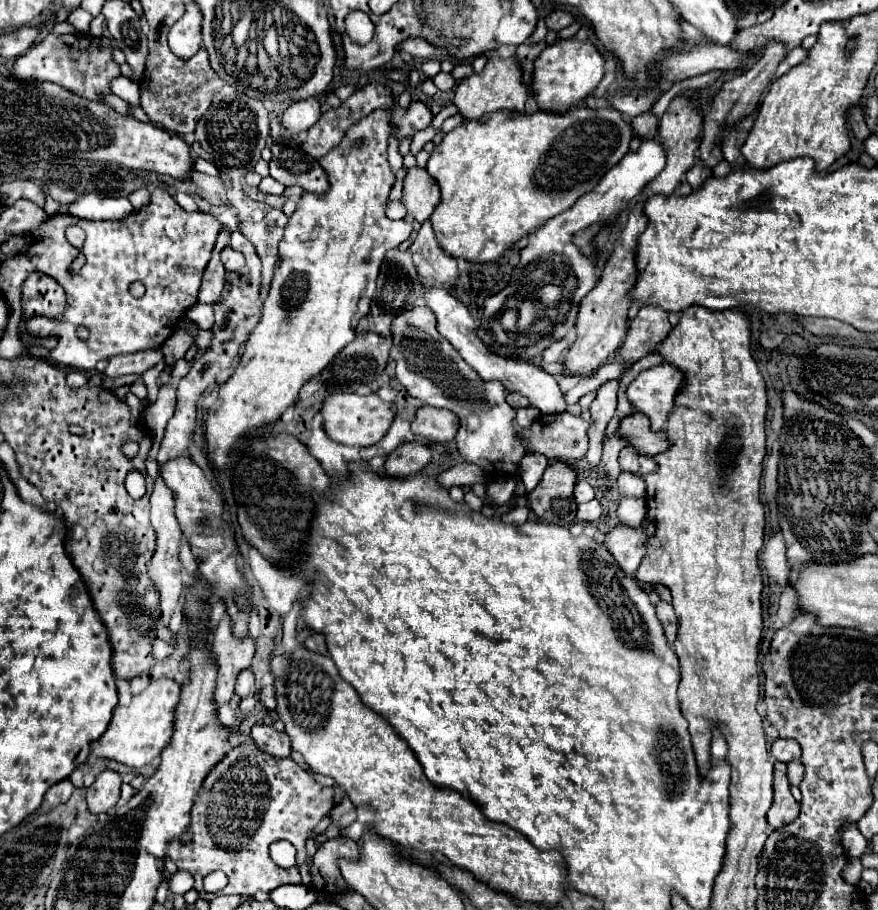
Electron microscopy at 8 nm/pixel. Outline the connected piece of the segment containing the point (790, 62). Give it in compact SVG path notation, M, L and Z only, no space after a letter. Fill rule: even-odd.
M795 47L795 49L791 49L791 51L785 55L783 63L779 63L779 67L777 67L777 71L775 71L775 77L785 75L791 67L795 67L797 63L801 63L801 61L805 59L805 55L807 55L807 51L805 51L803 47Z

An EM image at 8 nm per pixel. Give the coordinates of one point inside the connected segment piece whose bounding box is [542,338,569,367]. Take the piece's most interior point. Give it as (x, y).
(554, 353)

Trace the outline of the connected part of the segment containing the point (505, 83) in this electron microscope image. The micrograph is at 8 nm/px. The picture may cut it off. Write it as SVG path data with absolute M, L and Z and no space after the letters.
M491 55L481 73L473 73L459 81L453 103L459 107L465 119L481 119L485 113L491 113L491 111L519 113L523 111L525 101L527 101L527 87L523 85L521 75L523 75L521 63L515 57L503 59L499 55Z

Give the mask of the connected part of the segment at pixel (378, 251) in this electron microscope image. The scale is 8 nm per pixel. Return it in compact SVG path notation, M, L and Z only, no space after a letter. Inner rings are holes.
M375 109L373 113L369 113L367 117L363 117L359 123L355 123L353 127L347 129L347 135L345 135L345 141L343 145L339 143L335 149L331 149L325 157L317 159L319 165L323 167L323 171L327 173L329 177L329 191L325 193L309 193L309 191L303 191L301 199L299 199L299 205L297 205L297 211L289 217L289 223L285 227L285 233L283 233L283 239L279 241L279 263L275 265L275 273L273 273L273 279L271 279L271 289L269 289L269 295L265 297L263 301L263 317L261 321L257 323L257 327L249 333L249 339L245 343L245 351L243 351L243 357L235 369L235 373L219 387L219 397L217 401L213 403L213 407L209 409L209 417L207 417L207 423L205 423L205 439L207 439L207 453L209 457L213 459L215 467L217 469L223 469L227 465L227 459L229 459L229 449L233 447L233 443L237 441L243 441L249 431L253 427L261 427L265 423L273 423L277 421L283 411L295 403L297 399L297 393L299 389L317 373L321 373L325 369L325 365L347 345L351 343L351 339L355 339L355 327L353 327L353 319L355 319L355 313L357 313L357 319L361 317L363 311L367 311L361 303L365 297L371 297L371 291L375 289L375 281L377 281L377 275L379 275L379 265L383 261L383 255L385 251L397 247L399 243L403 243L411 233L413 233L413 227L411 223L407 223L405 219L399 219L399 221L391 221L385 217L385 207L387 207L387 201L389 201L389 191L395 183L395 175L389 167L389 161L387 161L387 139L391 135L391 111L389 109Z

